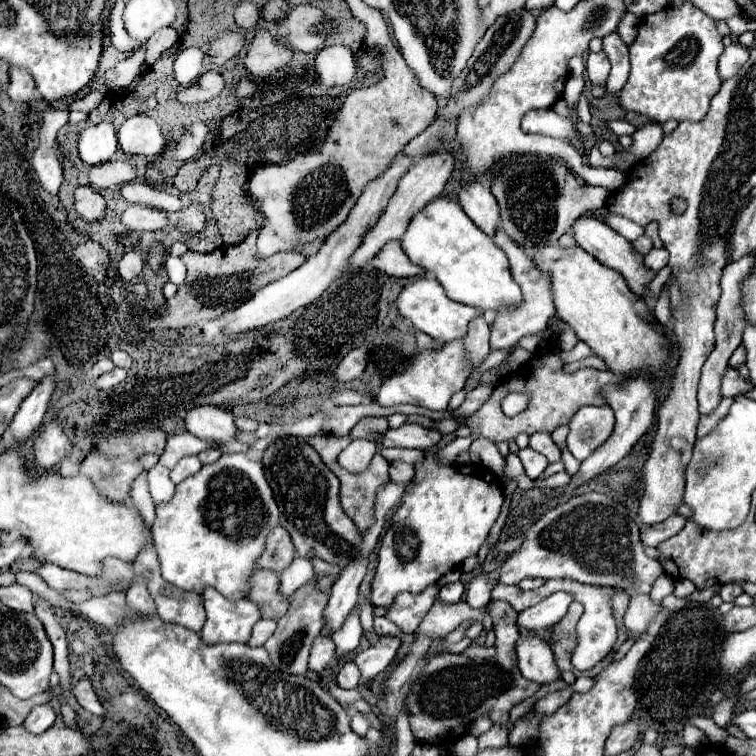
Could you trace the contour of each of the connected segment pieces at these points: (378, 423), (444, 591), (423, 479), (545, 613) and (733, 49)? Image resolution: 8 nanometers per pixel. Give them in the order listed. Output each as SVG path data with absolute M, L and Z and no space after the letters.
M371 418L371 420L361 420L351 432L349 432L349 438L355 440L355 438L367 438L367 440L373 440L377 444L377 448L381 448L381 438L383 434L387 432L387 420L385 418Z
M453 582L453 584L447 584L447 586L441 586L439 588L439 600L445 600L445 602L459 602L461 596L463 596L463 590L465 586L461 582Z
M427 452L425 458L415 466L415 486L403 500L401 508L391 518L391 528L383 536L379 550L379 566L373 580L371 602L375 606L391 606L395 596L401 592L419 594L427 586L435 584L449 570L459 568L467 556L477 554L479 546L487 538L493 522L497 520L503 504L501 480L487 468L479 466L443 466L435 462L435 454Z
M555 592L547 600L539 602L537 606L531 606L531 608L519 612L517 628L523 628L523 630L551 628L553 624L557 624L567 614L569 602L571 602L571 594Z
M741 44L727 46L725 52L719 58L719 76L721 76L721 80L727 80L727 78L735 76L747 60L749 60L749 48L745 48Z

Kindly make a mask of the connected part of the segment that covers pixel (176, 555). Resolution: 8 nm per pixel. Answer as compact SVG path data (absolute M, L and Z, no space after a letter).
M223 454L215 464L203 466L201 472L177 484L177 492L169 504L157 506L153 544L161 562L161 574L169 584L187 592L203 594L203 590L211 586L229 600L241 600L247 596L249 578L257 570L267 534L277 524L279 508L267 484L263 464L249 460L245 454Z

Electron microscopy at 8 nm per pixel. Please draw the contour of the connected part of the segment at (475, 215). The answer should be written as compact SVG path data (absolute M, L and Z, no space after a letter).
M469 182L467 186L463 186L459 192L459 204L477 228L481 228L491 238L495 236L501 224L501 214L495 196L485 184Z

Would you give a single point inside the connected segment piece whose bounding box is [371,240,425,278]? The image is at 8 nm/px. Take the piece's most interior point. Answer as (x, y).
(393, 261)

